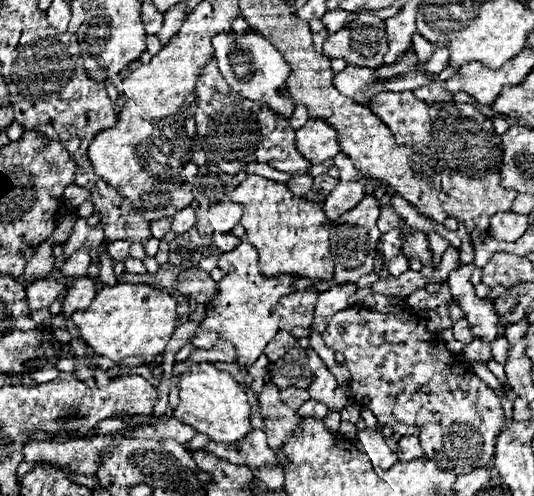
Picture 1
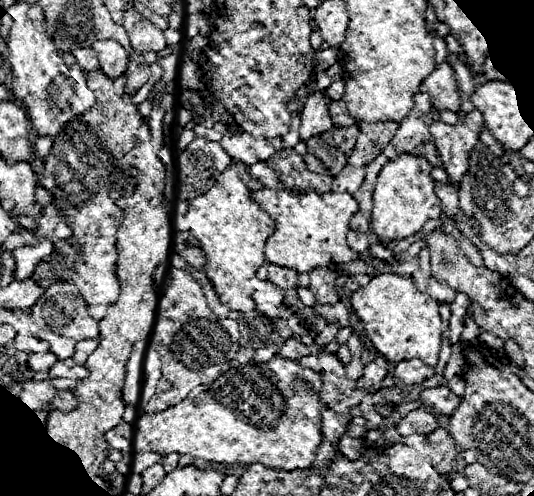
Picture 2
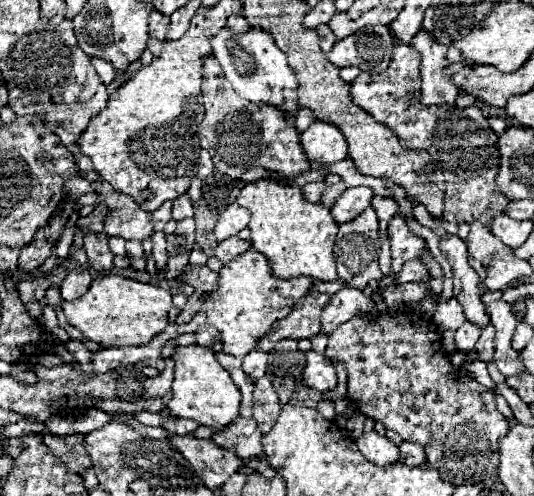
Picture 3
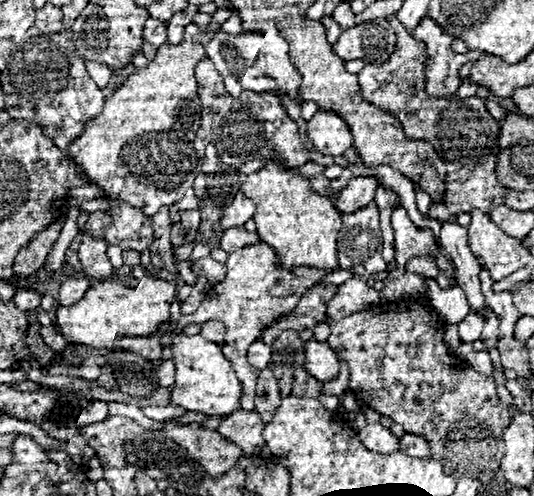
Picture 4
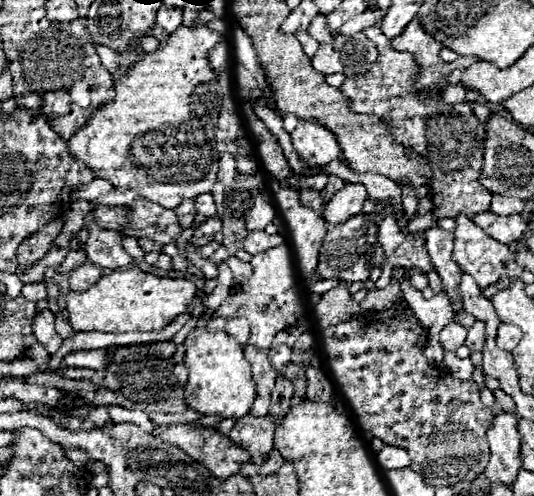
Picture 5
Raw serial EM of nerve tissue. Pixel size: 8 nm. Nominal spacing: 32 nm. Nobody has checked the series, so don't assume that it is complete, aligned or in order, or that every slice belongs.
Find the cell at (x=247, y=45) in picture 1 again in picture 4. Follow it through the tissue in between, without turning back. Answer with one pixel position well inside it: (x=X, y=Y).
(x=260, y=59)

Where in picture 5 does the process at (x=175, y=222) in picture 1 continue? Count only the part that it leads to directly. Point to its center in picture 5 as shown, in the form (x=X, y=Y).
(x=205, y=205)

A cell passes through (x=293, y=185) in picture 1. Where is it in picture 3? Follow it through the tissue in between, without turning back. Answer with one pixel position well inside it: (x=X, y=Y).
(x=314, y=192)

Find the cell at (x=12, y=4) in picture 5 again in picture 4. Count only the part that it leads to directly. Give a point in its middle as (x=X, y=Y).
(x=44, y=81)

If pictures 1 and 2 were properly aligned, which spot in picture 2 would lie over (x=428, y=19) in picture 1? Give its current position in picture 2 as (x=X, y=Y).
(x=1, y=274)

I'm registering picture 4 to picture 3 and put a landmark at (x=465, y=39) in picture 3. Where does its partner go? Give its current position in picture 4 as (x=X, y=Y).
(x=469, y=31)

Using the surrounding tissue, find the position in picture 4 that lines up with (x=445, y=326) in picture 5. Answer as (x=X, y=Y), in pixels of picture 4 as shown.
(x=463, y=316)

